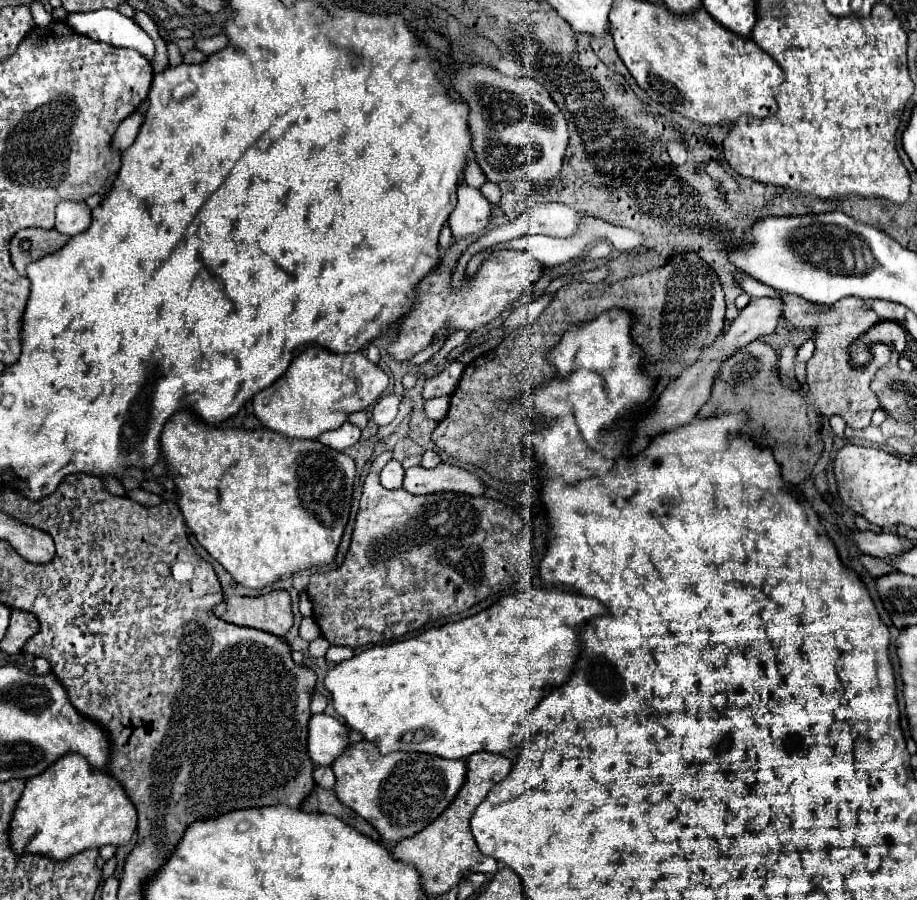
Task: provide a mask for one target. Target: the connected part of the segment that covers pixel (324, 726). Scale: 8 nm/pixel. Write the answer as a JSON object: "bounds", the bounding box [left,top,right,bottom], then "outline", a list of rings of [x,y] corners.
{"bounds":[308,714,348,766],"outline":[[[312,714],[308,722],[308,756],[318,766],[330,766],[334,758],[348,746],[348,728],[328,716]]]}

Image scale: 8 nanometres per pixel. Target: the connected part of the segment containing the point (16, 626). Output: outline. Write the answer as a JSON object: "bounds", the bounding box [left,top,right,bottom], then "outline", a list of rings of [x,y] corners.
{"bounds":[6,610,40,640],"outline":[[[12,610],[12,620],[10,620],[10,628],[6,634],[24,634],[24,640],[28,640],[30,636],[38,632],[38,628],[40,624],[32,612]]]}

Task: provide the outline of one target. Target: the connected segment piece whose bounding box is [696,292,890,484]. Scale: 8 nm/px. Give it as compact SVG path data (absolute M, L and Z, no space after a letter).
M784 292L782 300L784 300L784 320L788 320L790 328L795 325L796 330L809 333L812 340L816 342L814 354L806 362L806 388L804 390L794 390L788 384L788 380L782 380L782 376L776 374L776 370L774 370L774 350L768 344L764 344L760 340L754 340L752 346L740 348L734 356L730 356L722 364L722 370L714 378L712 394L710 394L708 402L700 408L700 412L696 414L696 418L720 416L720 414L740 412L742 410L746 414L746 424L742 426L740 434L754 436L754 428L758 428L758 444L760 446L766 446L766 448L778 448L778 446L782 446L782 454L774 454L776 462L782 468L780 474L782 474L782 478L788 484L800 484L800 482L804 482L810 476L810 472L812 472L812 468L814 468L814 464L820 458L822 448L824 448L824 444L822 444L822 440L818 436L820 414L824 414L826 418L838 414L852 428L866 428L866 426L870 426L872 412L876 408L880 408L880 402L876 400L876 394L870 390L870 382L872 382L876 370L886 364L886 360L890 358L890 352L884 350L882 354L876 354L876 350L874 350L874 360L872 362L868 362L866 366L858 366L858 368L852 366L852 362L850 362L850 344L878 322L878 316L872 310L864 310L864 302L860 298L846 296L844 300L838 300L828 310L821 312L816 311L815 304L806 302L804 298L800 298L796 294L786 294Z

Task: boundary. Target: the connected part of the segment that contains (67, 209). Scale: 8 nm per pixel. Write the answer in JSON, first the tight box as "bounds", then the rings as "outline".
{"bounds":[56,202,92,236],"outline":[[[60,202],[56,208],[56,230],[68,236],[86,232],[92,224],[92,210],[86,202]]]}

